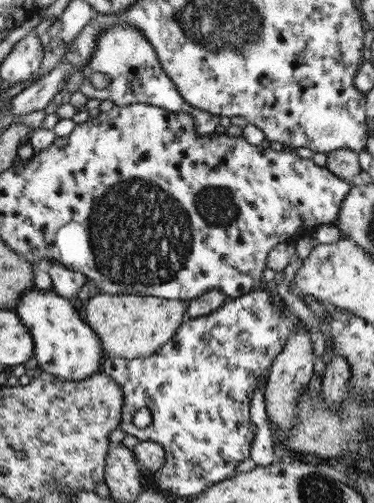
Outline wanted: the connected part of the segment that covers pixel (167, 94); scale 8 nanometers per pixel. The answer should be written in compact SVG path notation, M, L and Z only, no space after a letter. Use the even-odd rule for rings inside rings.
M119 24L103 30L103 33L99 34L93 55L92 60L83 68L85 79L83 79L80 88L80 91L87 95L87 98L96 98L100 101L111 99L115 105L119 106L135 103L150 104L176 113L191 114L196 130L204 135L215 132L215 128L220 125L221 117L215 116L207 110L196 109L182 97L174 81L159 63L157 51L151 46L150 40L146 38L145 34L141 34L137 28L127 26L127 24ZM95 72L103 72L109 76L110 84L107 88L99 90L89 83L89 76Z

